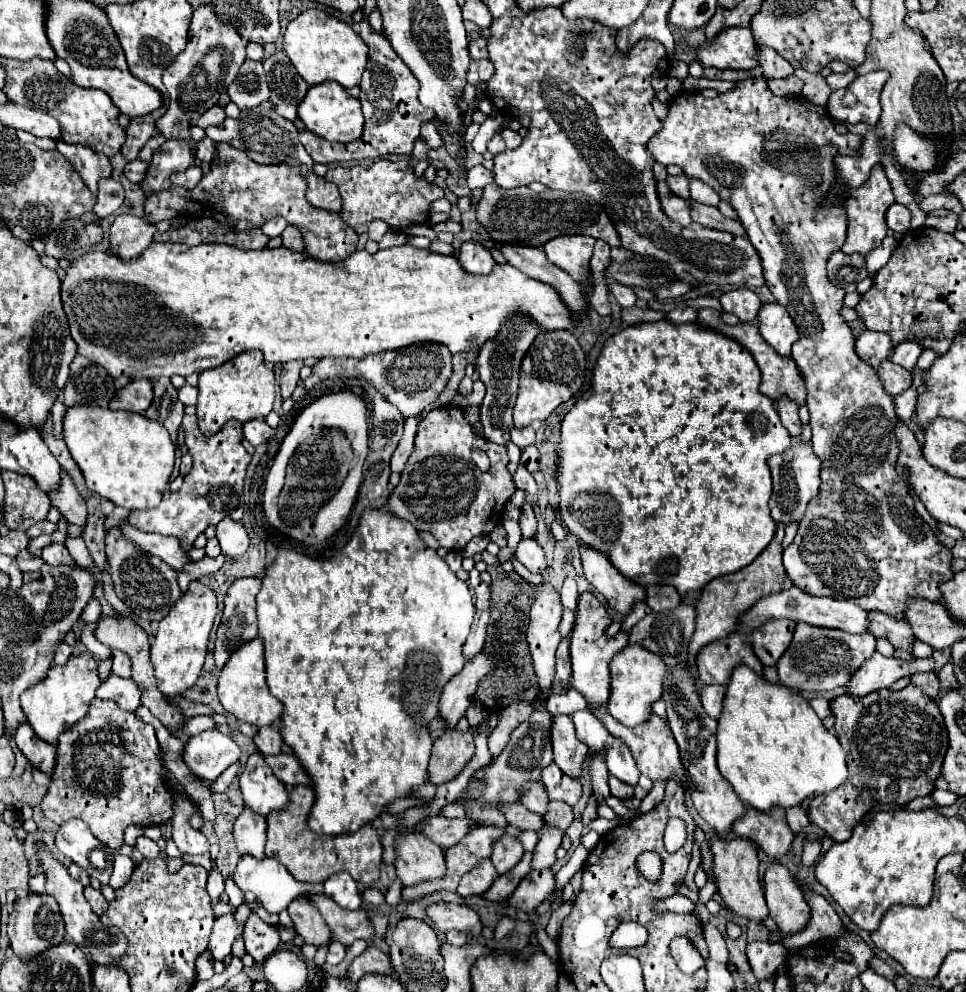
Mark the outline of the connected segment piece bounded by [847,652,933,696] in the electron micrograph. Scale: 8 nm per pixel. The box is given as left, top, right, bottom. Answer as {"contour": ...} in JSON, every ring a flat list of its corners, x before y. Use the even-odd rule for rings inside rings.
{"contour":[[875,652,873,658,869,658,863,664,863,670,859,670,855,678,851,678,847,688,851,696,865,696,869,692,889,688,899,678,931,670,933,670,933,658,901,660,901,658,885,658,879,652]]}

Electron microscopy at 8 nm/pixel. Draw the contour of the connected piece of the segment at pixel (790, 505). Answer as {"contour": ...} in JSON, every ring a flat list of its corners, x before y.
{"contour":[[797,440,797,444,787,448,783,454,771,456,767,460,767,464,769,464,771,476,773,476,773,496,769,500,769,510,771,510,773,520,785,522,785,524,789,524,791,520,799,522,807,502,819,492,821,460,813,454,809,444,803,444,801,440]]}

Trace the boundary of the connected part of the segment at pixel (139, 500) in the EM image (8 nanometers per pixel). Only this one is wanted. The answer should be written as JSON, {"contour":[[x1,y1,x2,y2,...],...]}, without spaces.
{"contour":[[75,406,67,408,63,438,91,492,127,510,151,510,161,504,173,472,175,446,159,422,133,412]]}

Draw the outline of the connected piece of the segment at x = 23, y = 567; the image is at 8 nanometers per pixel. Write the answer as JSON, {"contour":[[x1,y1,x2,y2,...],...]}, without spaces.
{"contour":[[27,550,19,552,17,554,17,564,19,564,19,570,25,574,25,572,31,572,31,574,39,574,41,566,43,566,43,560,41,558,35,558,33,554,29,554]]}

